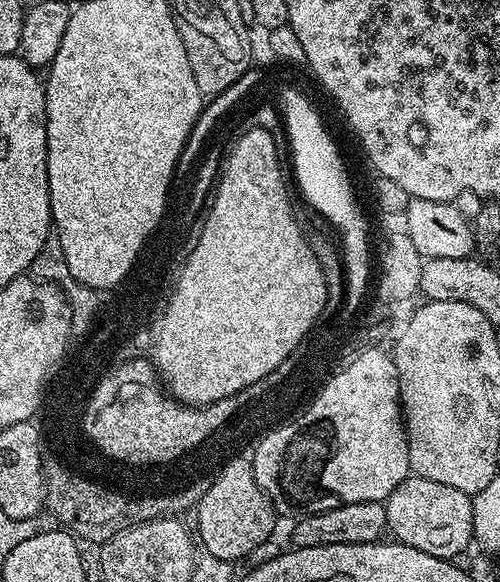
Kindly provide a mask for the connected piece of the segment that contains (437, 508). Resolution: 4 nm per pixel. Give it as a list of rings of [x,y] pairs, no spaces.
[[[409,476],[391,491],[391,495],[383,502],[387,515],[387,529],[401,544],[415,547],[415,551],[427,551],[427,555],[457,559],[473,541],[473,503],[470,494],[455,491],[455,487],[447,487],[443,483],[435,483],[431,479]]]

